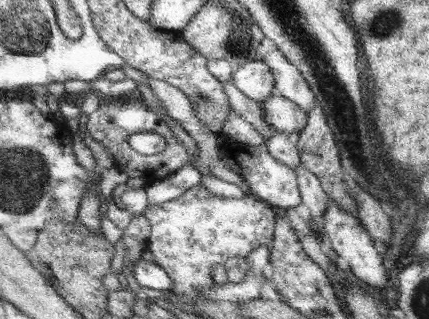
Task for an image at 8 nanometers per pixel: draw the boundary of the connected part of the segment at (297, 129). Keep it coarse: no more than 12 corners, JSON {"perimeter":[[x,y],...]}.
{"perimeter":[[280,93],[264,101],[265,122],[293,138],[309,121],[309,112]]}

